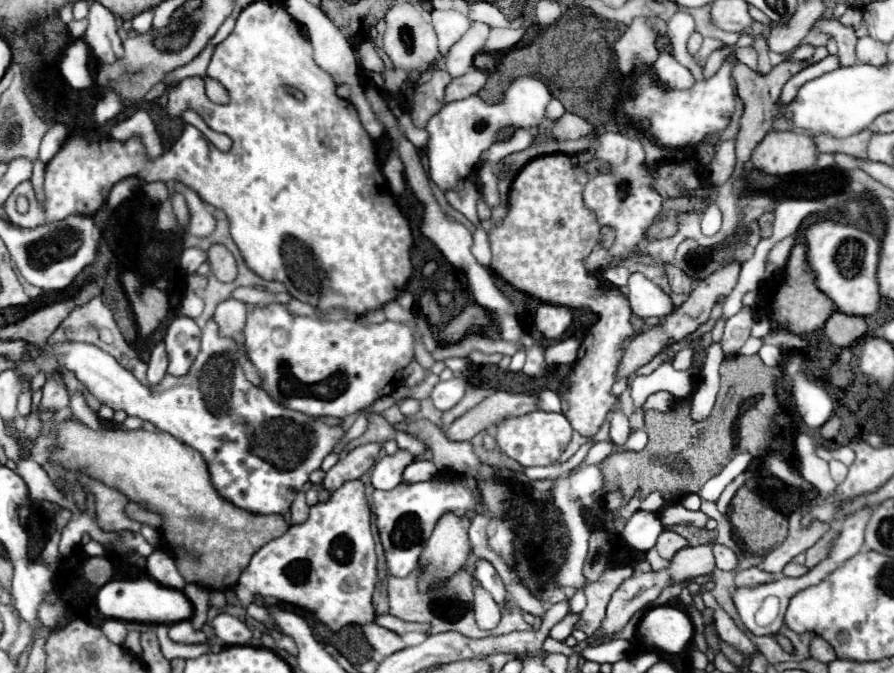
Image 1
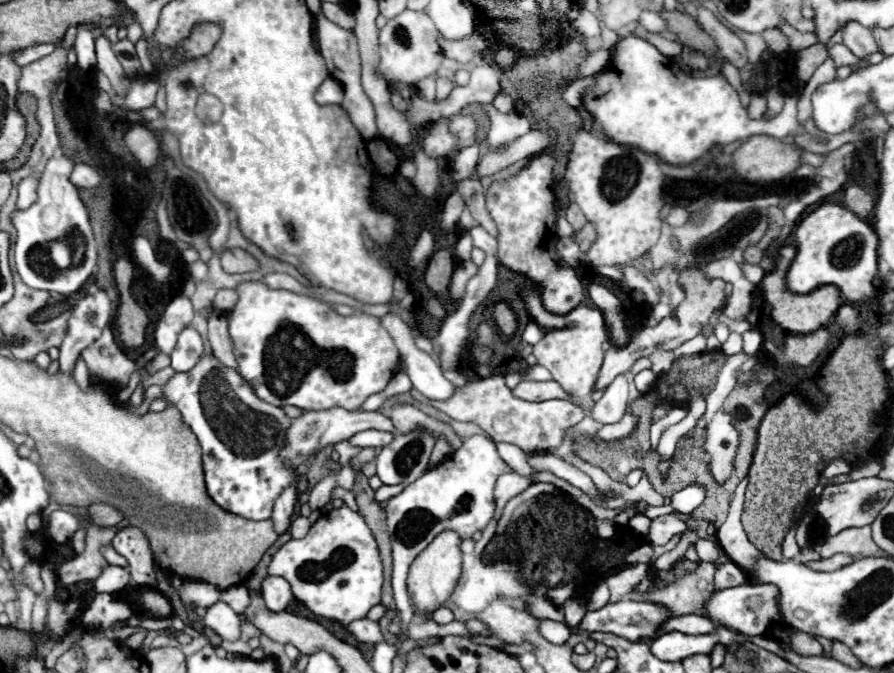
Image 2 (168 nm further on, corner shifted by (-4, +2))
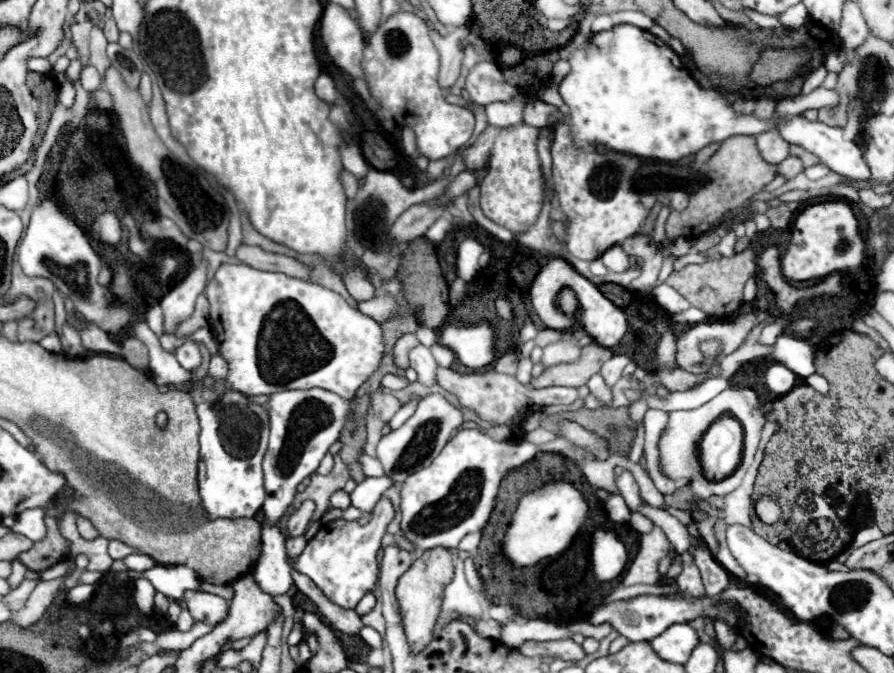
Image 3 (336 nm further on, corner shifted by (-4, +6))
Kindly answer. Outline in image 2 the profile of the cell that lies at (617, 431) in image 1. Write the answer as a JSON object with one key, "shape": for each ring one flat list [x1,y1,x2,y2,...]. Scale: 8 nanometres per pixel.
{"shape":[[618,375,606,389,604,395,590,409,590,417,600,423,616,423,628,409,628,381,626,375]]}

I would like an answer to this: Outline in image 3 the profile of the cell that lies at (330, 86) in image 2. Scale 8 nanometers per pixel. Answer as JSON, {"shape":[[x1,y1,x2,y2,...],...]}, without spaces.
{"shape":[[322,73,318,79,316,79,316,95,326,101,326,103,336,103,338,101,338,89,336,89,336,83,330,75]]}

